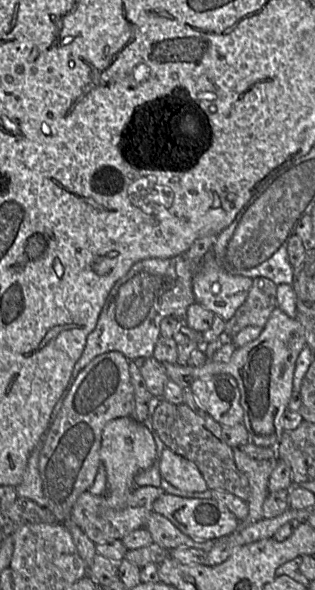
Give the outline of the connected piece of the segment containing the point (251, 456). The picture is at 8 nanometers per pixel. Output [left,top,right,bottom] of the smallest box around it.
[233,443,277,530]

